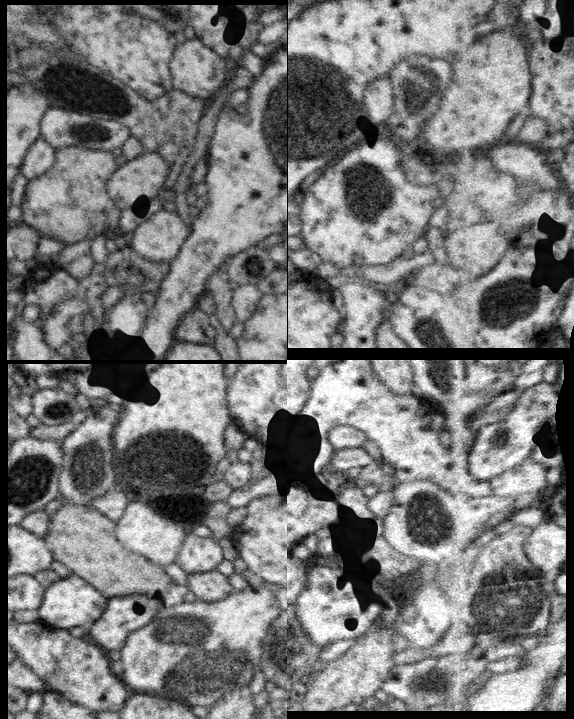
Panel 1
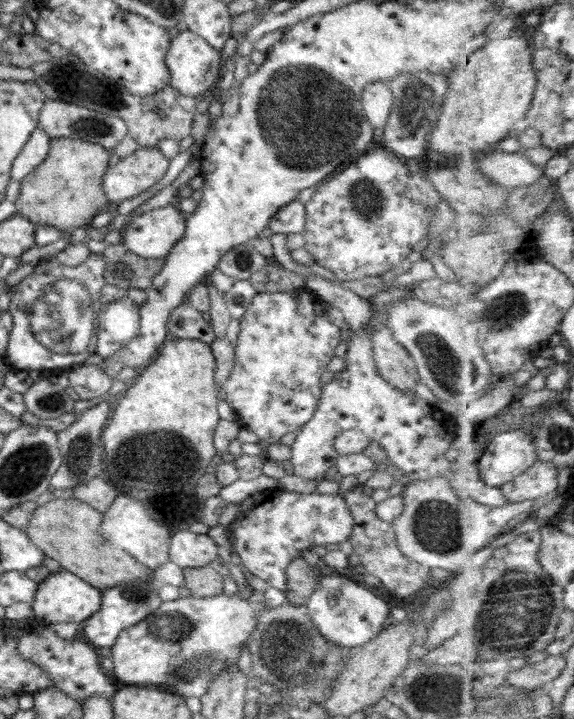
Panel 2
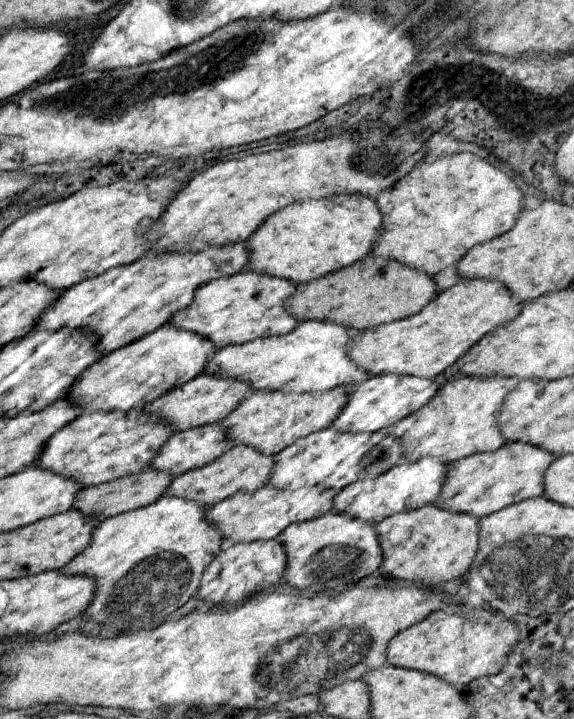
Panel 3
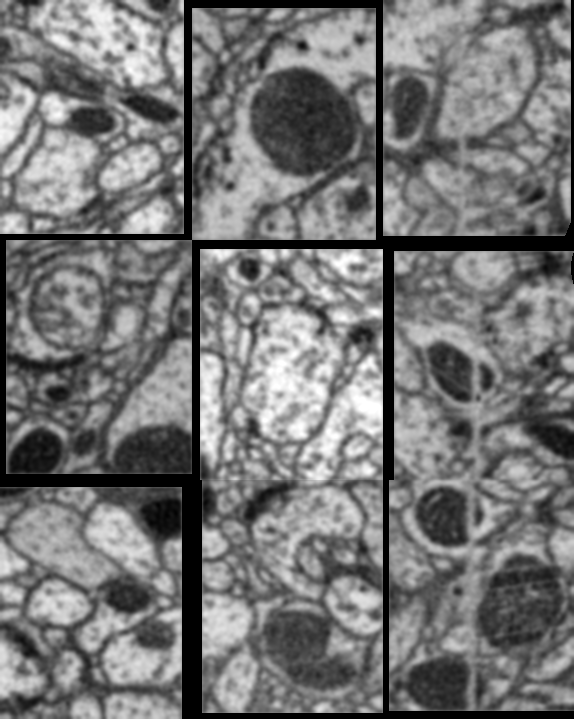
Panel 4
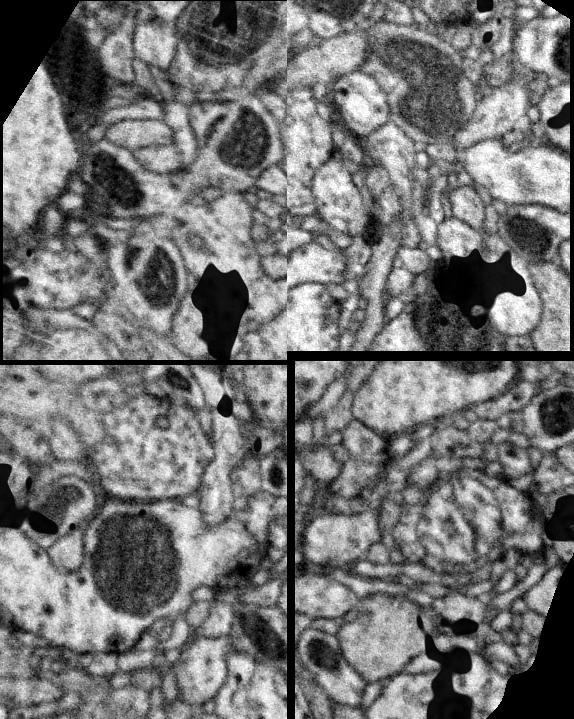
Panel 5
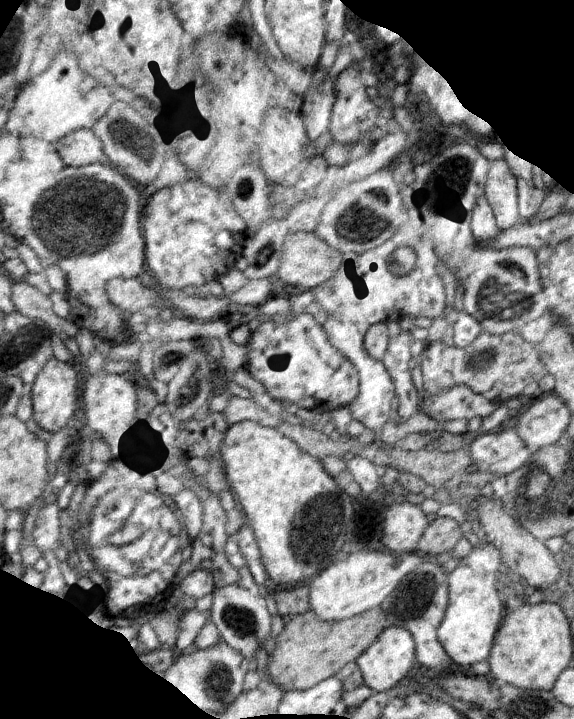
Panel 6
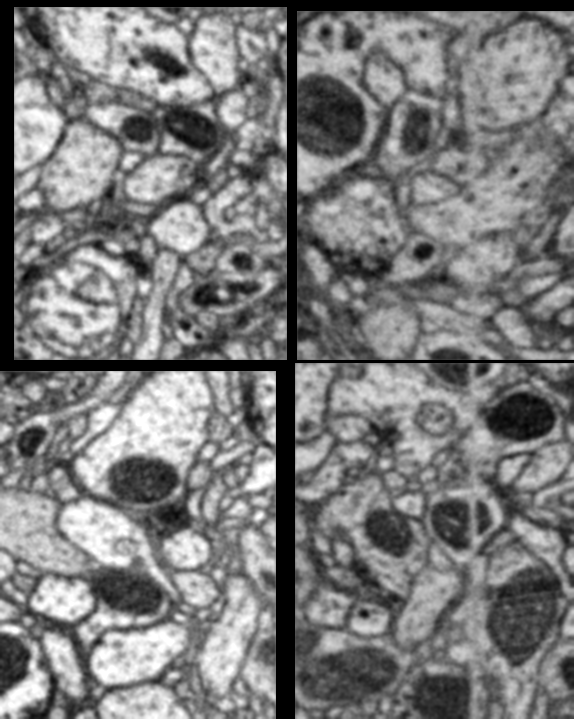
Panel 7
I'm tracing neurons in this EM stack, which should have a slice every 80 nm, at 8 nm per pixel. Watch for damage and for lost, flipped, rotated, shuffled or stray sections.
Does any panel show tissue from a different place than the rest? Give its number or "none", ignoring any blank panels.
3

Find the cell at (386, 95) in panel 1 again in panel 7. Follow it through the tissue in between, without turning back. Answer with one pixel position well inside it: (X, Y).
(385, 82)

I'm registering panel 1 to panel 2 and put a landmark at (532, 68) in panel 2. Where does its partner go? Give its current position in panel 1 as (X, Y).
(532, 56)

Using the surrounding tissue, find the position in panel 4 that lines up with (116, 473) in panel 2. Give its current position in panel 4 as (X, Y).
(122, 467)

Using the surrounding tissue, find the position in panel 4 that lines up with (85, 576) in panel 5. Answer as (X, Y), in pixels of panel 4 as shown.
(340, 81)

